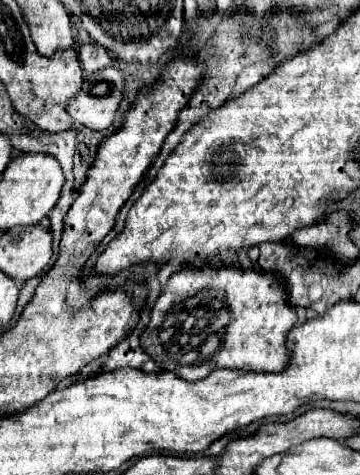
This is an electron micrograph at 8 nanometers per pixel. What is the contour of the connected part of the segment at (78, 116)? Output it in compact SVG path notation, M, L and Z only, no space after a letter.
M113 65L95 73L85 73L79 93L65 103L65 109L77 125L103 131L115 119L123 85L121 71Z

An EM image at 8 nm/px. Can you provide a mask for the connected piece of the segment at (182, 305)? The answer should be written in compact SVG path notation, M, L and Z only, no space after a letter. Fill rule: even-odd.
M201 265L199 269L183 269L171 275L159 295L151 321L141 335L141 345L153 361L165 371L177 373L185 381L199 381L213 369L257 369L259 373L277 373L289 365L291 355L285 345L287 333L297 321L295 309L289 305L282 279L273 273L239 269L235 265Z

